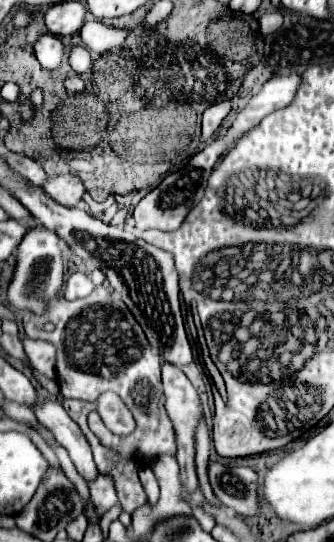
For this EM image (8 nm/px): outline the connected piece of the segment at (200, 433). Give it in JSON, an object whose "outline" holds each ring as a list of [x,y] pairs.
{"outline":[[[202,421],[200,427],[196,429],[196,471],[198,471],[198,479],[200,479],[200,487],[204,491],[204,497],[210,501],[216,501],[216,497],[210,489],[210,483],[208,483],[208,475],[206,475],[208,451],[210,451],[210,435],[208,435],[206,423]]]}

